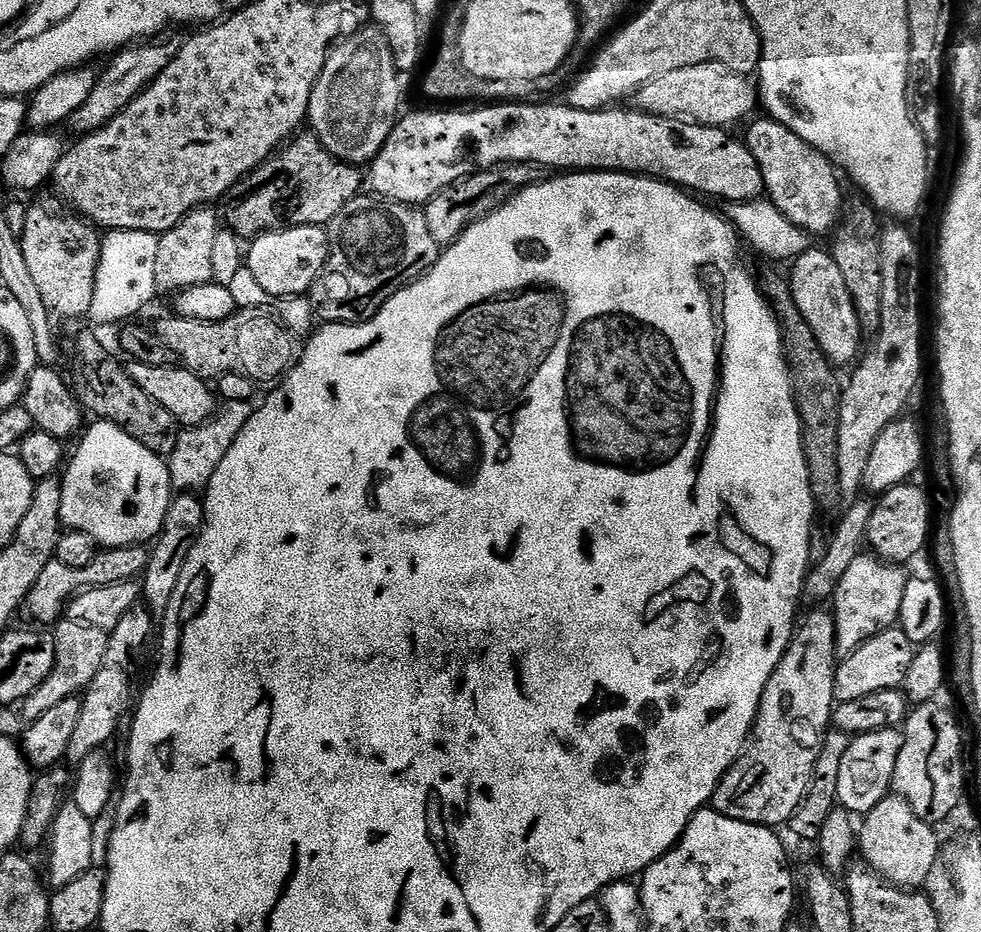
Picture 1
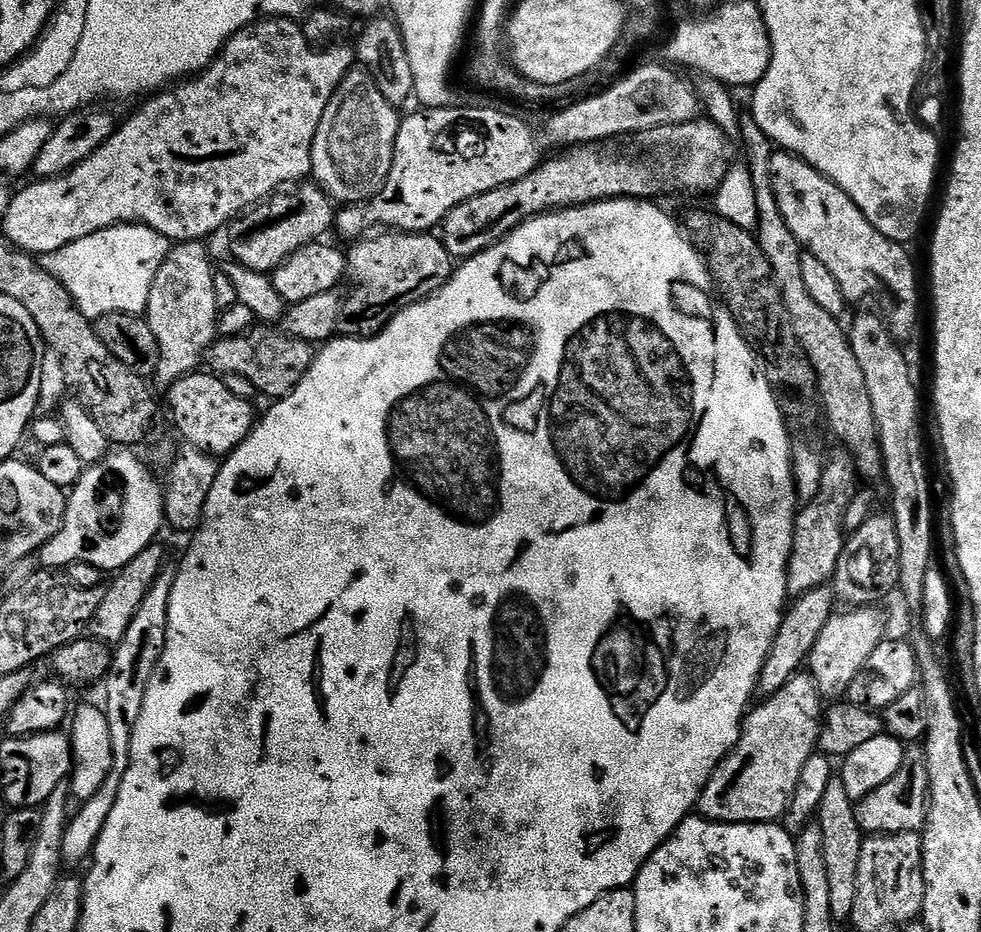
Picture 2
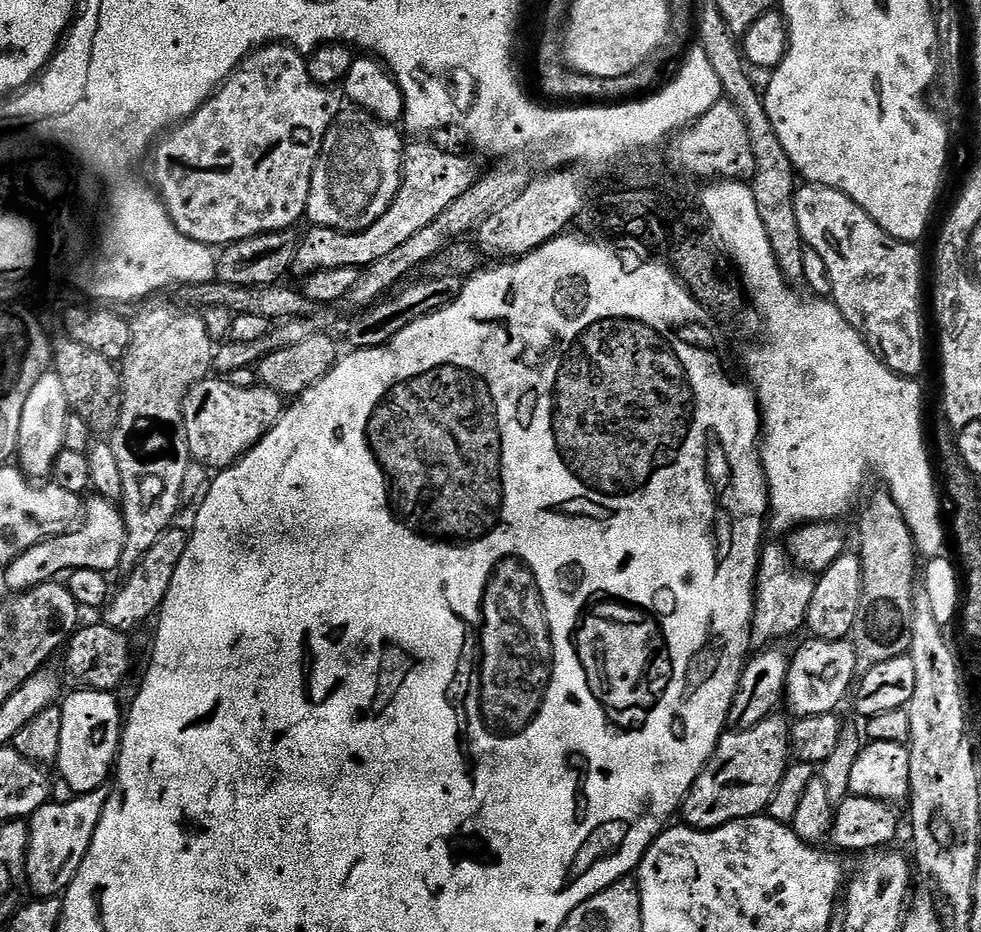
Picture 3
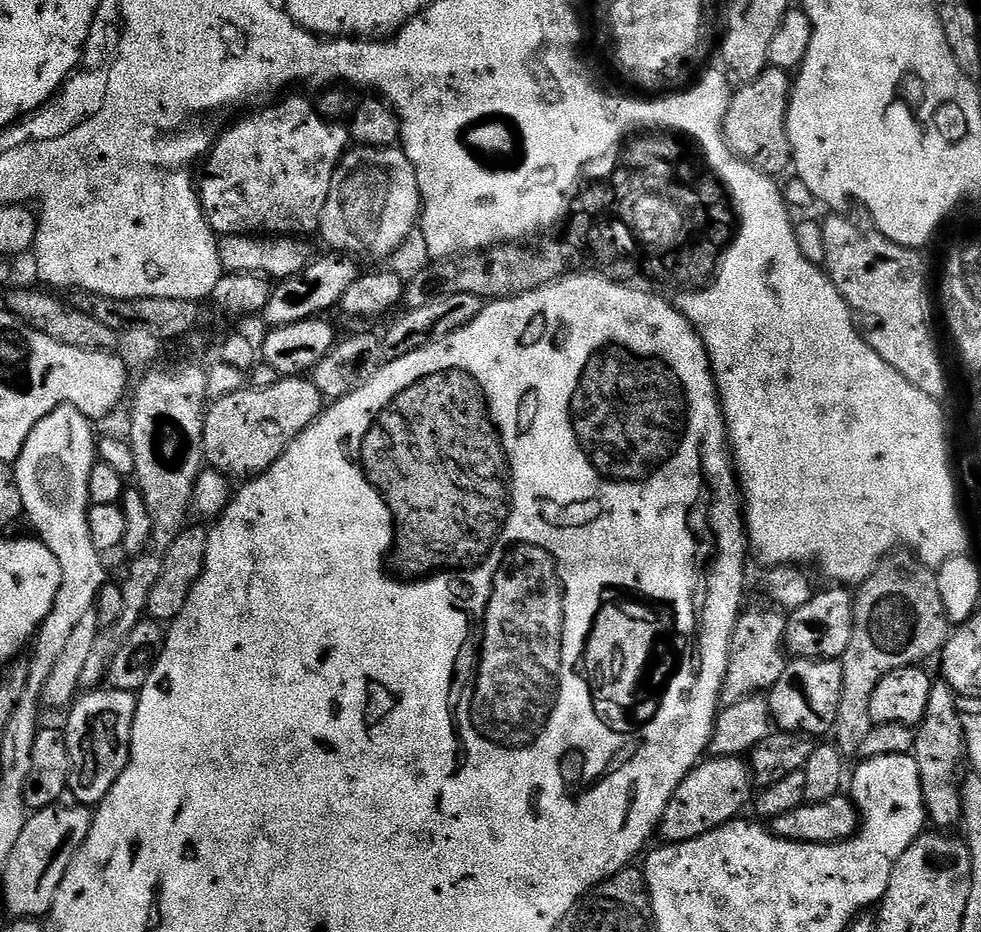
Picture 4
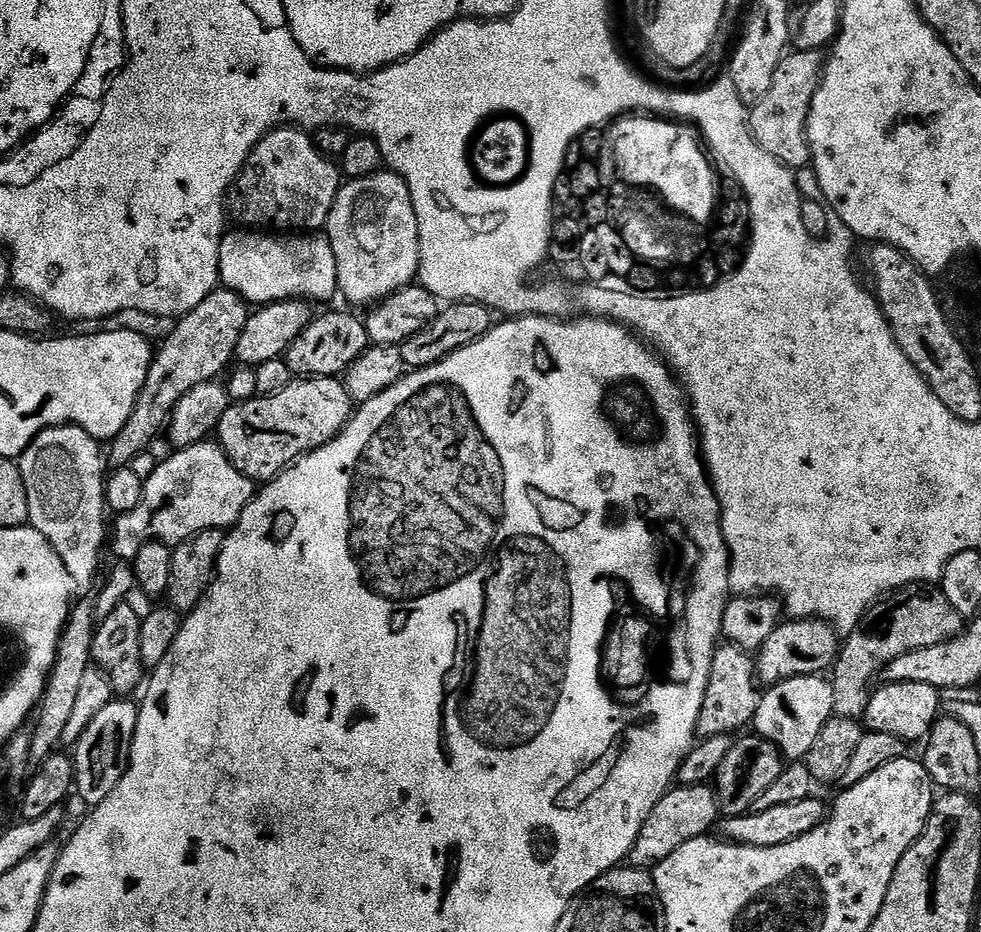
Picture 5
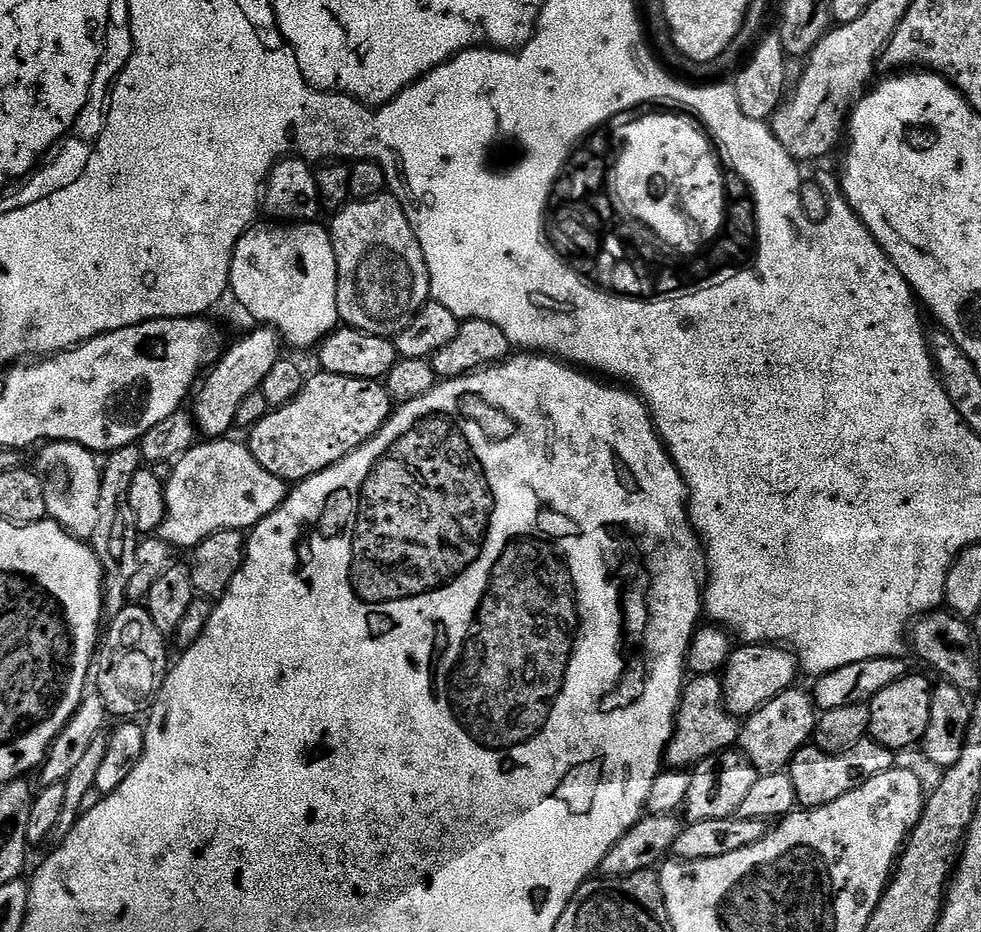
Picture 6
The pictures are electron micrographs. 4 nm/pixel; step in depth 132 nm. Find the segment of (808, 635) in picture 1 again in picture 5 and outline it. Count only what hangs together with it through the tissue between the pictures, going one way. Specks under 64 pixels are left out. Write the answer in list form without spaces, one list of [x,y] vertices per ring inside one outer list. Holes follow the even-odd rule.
[[[708,784],[673,786],[661,798],[658,806],[650,810],[650,818],[646,818],[627,863],[633,868],[655,869],[656,865],[670,858],[670,854],[674,854],[678,846],[686,846],[686,842],[694,838],[709,835],[717,827],[721,816],[720,803],[716,801],[715,791]]]

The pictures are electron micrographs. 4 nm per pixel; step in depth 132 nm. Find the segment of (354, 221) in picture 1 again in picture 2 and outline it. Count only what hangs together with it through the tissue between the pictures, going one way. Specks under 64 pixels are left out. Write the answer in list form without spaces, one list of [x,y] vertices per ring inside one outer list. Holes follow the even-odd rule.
[[[380,230],[375,234],[361,236],[347,249],[347,279],[360,284],[349,296],[343,297],[344,305],[340,311],[337,333],[344,338],[367,338],[382,332],[404,308],[417,304],[447,284],[454,271],[454,257],[448,253],[443,239],[439,235],[427,232],[398,232]]]

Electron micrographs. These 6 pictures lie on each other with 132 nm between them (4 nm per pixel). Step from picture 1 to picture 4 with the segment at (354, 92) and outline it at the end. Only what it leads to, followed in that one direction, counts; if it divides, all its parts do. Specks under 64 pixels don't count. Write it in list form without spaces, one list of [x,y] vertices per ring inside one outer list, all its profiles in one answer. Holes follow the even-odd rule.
[[[352,146],[344,153],[340,164],[334,170],[334,178],[330,182],[330,195],[326,197],[326,206],[322,206],[322,218],[320,219],[319,239],[322,238],[329,244],[331,251],[336,254],[343,254],[348,258],[355,258],[357,261],[363,260],[384,260],[387,256],[392,256],[408,240],[408,235],[413,235],[420,218],[420,191],[418,190],[418,178],[410,158],[406,158],[403,147],[393,146],[390,148],[362,148]]]

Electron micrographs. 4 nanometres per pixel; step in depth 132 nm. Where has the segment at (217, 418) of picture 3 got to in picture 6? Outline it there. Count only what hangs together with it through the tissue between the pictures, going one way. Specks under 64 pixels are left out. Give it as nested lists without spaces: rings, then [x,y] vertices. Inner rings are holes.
[[[317,371],[317,376],[309,375],[301,390],[288,404],[273,407],[262,422],[258,422],[247,433],[248,449],[258,458],[262,470],[270,470],[278,479],[285,482],[308,480],[314,474],[326,470],[346,458],[358,446],[362,446],[380,427],[387,422],[394,411],[394,401],[387,387],[379,380],[359,380],[338,374]]]

